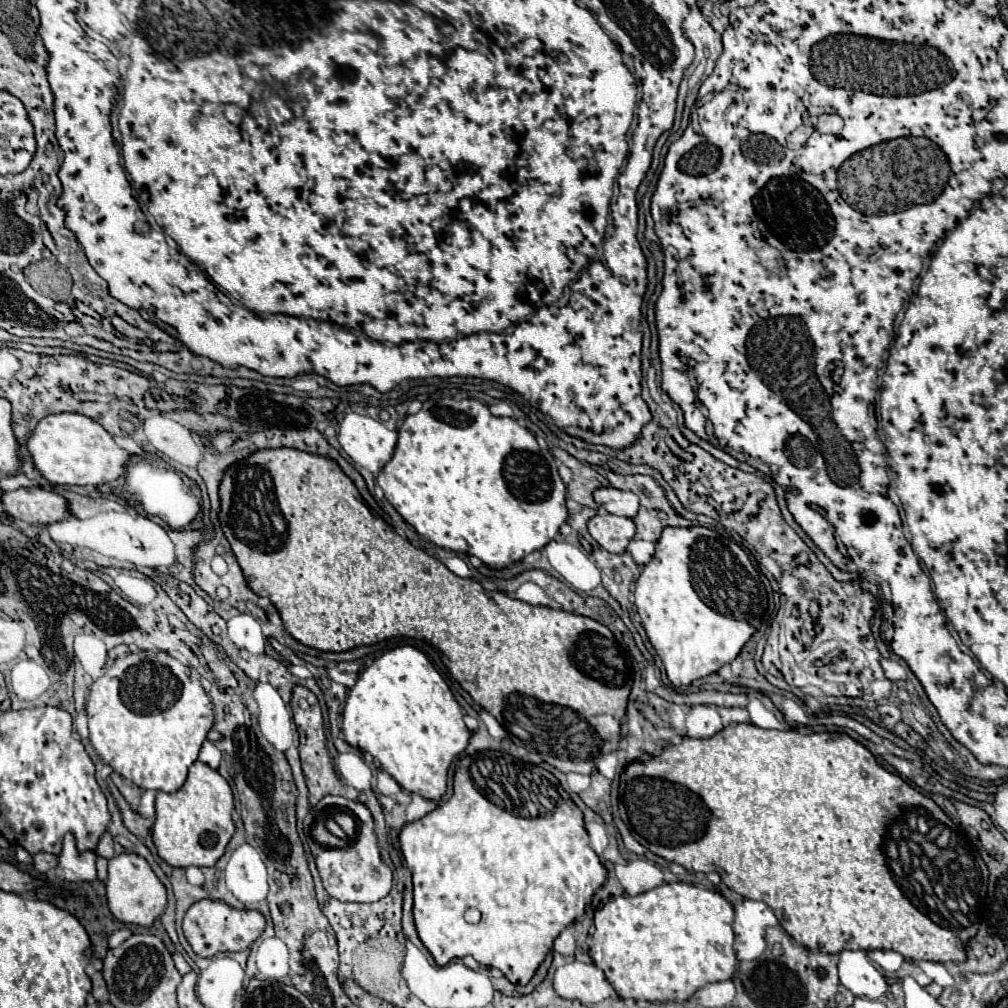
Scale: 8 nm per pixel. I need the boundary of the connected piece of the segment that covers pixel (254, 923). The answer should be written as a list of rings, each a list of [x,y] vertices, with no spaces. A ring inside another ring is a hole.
[[[203,899],[197,901],[183,919],[183,933],[193,947],[193,951],[201,957],[213,957],[217,953],[227,953],[227,951],[243,951],[251,947],[255,939],[265,931],[265,917],[259,911],[239,911],[231,909],[223,901],[211,901]]]

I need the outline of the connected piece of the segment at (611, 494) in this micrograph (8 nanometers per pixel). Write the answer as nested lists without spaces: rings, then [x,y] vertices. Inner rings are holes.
[[[603,487],[595,491],[597,505],[613,515],[623,517],[635,517],[639,511],[639,497],[631,491],[621,491],[615,487]]]

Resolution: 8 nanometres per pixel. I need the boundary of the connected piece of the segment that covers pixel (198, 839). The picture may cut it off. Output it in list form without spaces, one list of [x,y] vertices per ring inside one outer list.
[[[195,761],[189,767],[187,781],[181,789],[173,793],[159,791],[155,807],[157,817],[153,825],[153,843],[159,857],[171,867],[213,867],[235,833],[235,823],[231,819],[235,807],[233,791],[219,771],[201,761]]]

